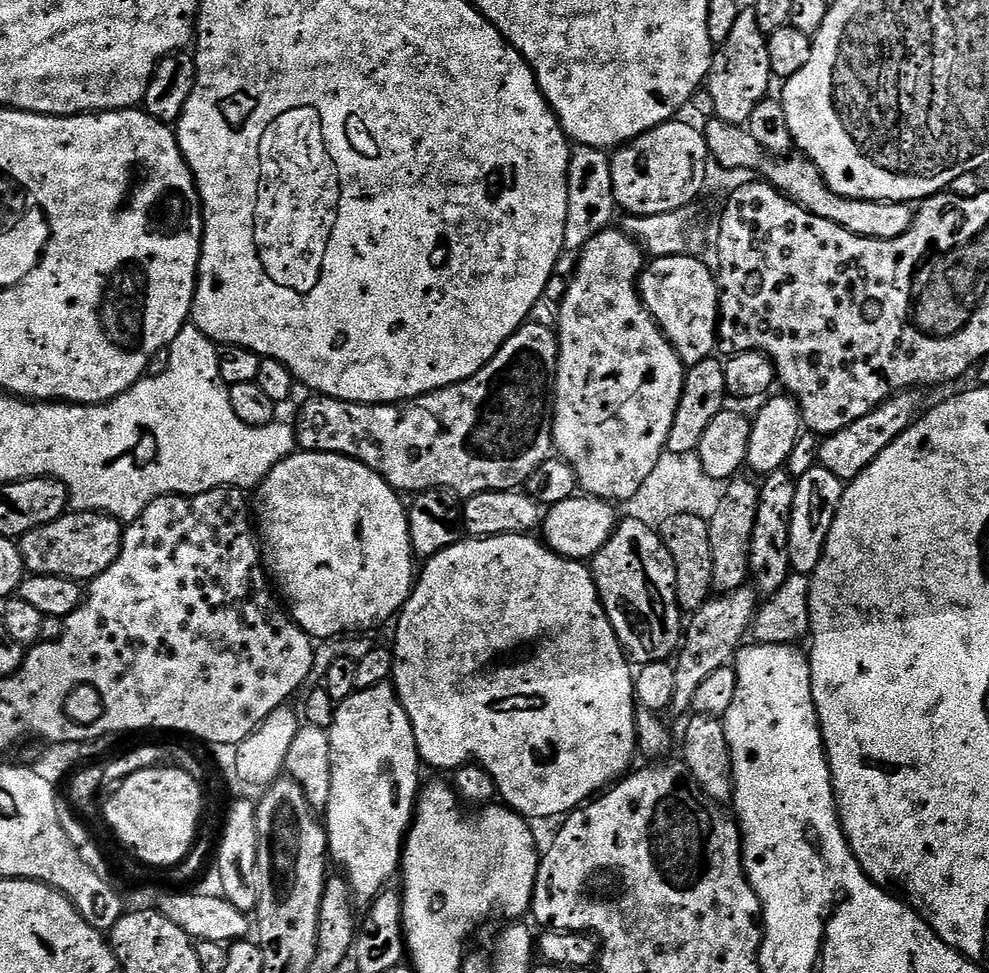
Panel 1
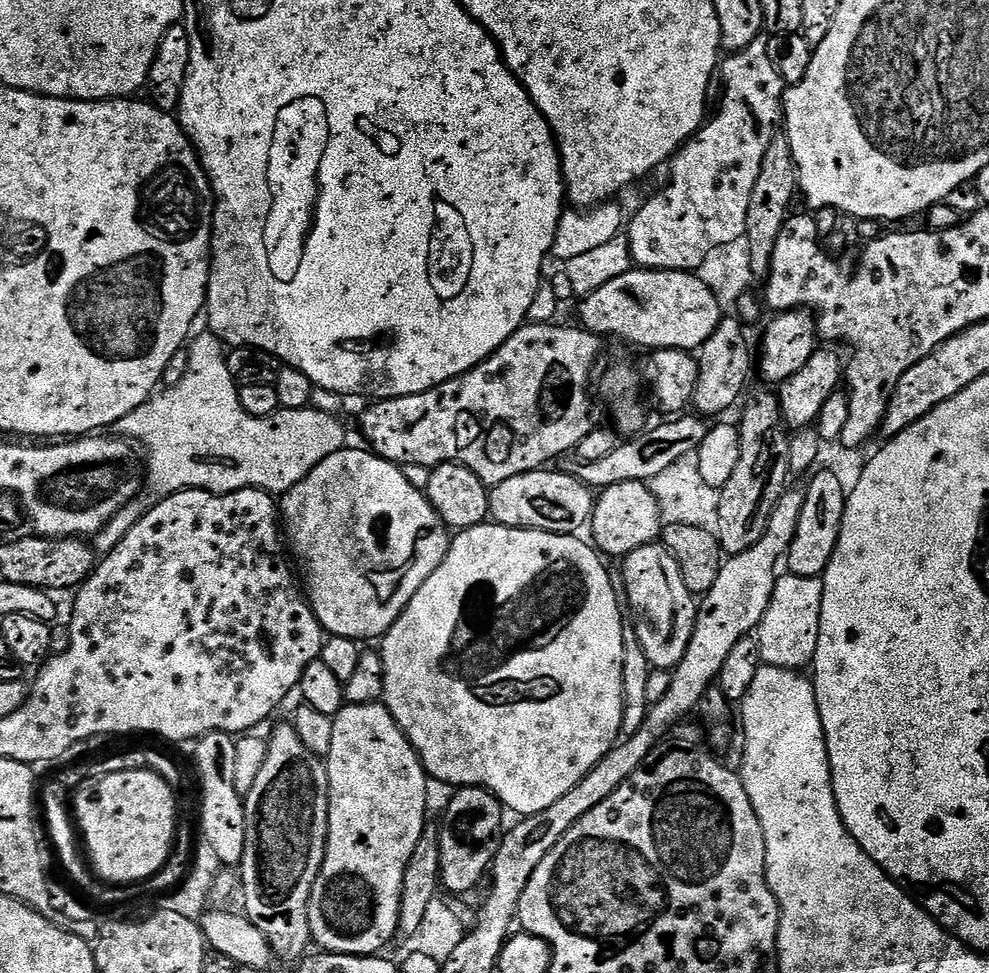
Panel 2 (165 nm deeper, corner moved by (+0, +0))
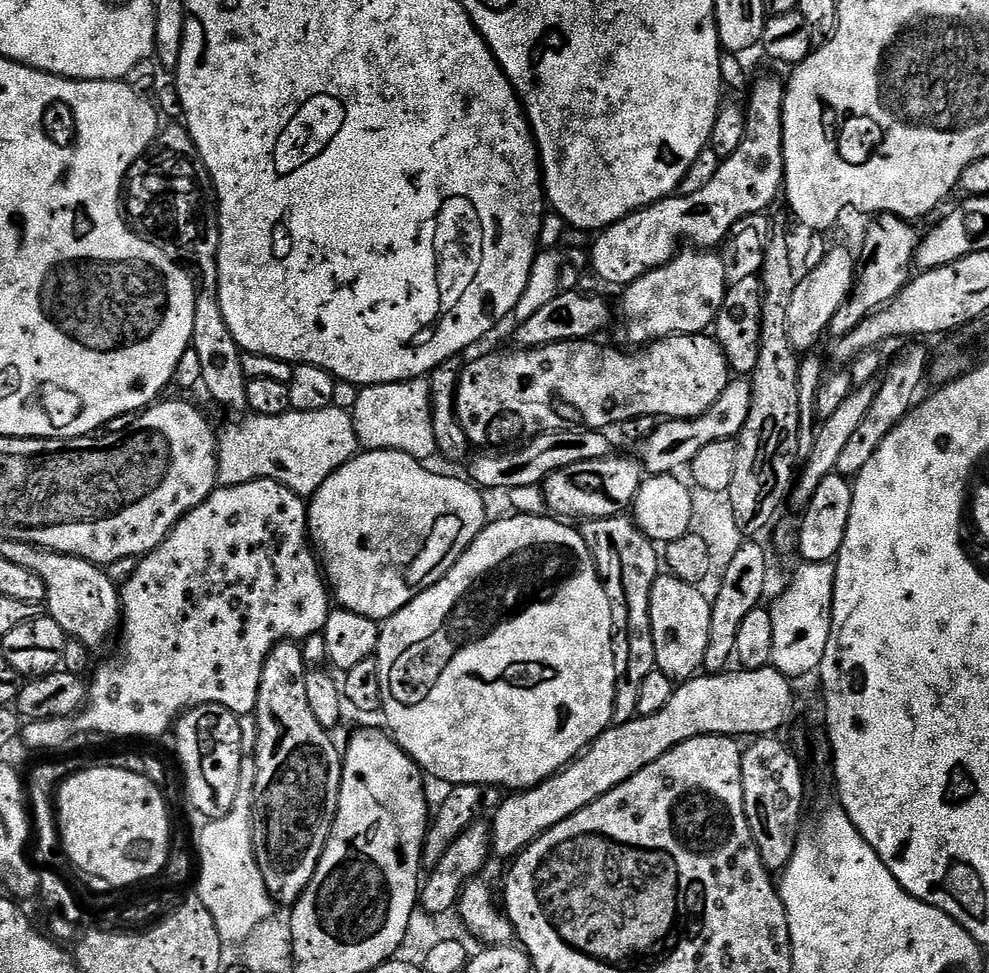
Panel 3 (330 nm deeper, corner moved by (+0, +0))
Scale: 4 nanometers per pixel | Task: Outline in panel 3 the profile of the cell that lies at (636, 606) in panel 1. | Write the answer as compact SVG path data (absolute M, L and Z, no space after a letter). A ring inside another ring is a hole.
M661 574L650 594L651 651L656 651L654 664L673 682L691 680L705 667L706 646L710 642L712 600L700 593L694 584L682 582L671 574Z

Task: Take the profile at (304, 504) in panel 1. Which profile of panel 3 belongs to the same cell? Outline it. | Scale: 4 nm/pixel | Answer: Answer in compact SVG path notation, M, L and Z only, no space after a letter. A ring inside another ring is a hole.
M361 451L353 456L322 482L307 505L308 535L322 561L335 603L377 622L398 614L417 594L439 582L478 538L486 523L480 495L475 483L439 476L410 454Z

